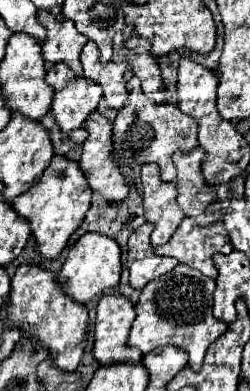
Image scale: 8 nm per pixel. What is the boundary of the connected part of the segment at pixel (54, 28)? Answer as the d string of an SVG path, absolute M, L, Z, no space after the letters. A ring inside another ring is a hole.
M47 18L45 22L47 28L47 38L43 42L43 60L57 64L63 62L67 64L75 76L83 76L83 68L79 62L79 54L83 46L87 44L87 38L77 32L71 20L55 20Z

